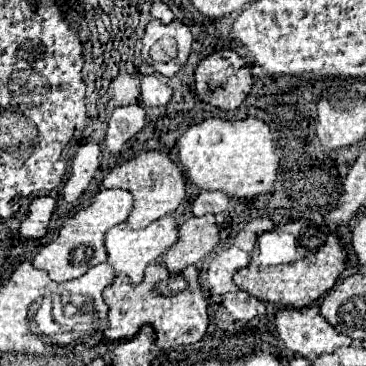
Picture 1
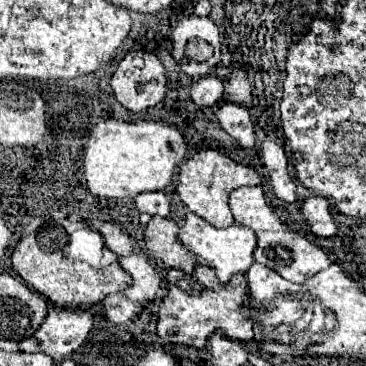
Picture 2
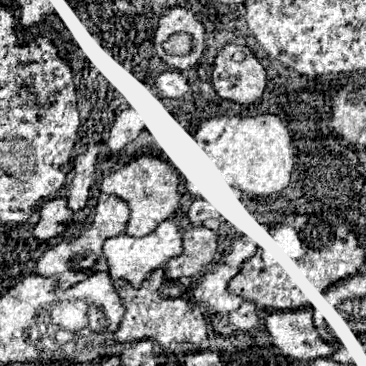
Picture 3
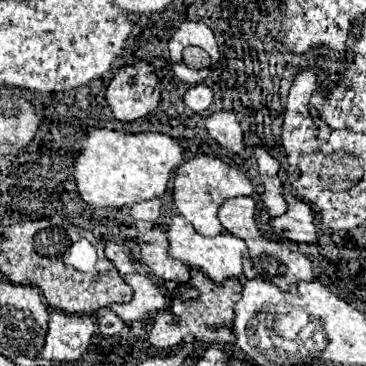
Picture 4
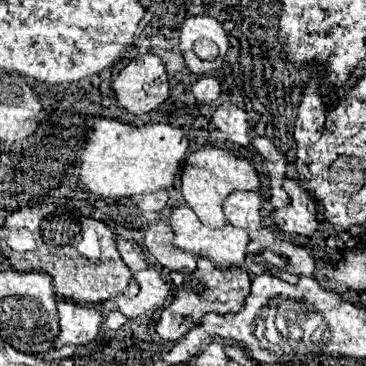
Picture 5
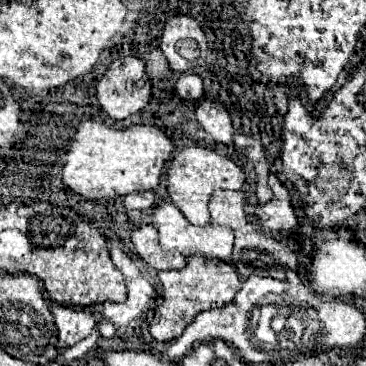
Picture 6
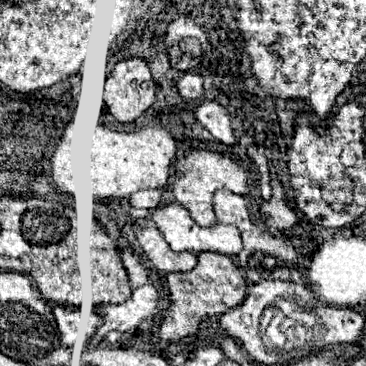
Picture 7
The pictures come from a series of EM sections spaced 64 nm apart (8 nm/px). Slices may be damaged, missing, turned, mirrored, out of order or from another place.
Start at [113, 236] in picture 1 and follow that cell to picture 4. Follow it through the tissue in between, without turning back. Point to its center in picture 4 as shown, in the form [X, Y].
[221, 258]

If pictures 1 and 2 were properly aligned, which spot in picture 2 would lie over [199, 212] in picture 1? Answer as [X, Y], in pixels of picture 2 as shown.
[166, 212]

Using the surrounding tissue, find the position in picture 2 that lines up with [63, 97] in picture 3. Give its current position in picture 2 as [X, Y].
[296, 92]

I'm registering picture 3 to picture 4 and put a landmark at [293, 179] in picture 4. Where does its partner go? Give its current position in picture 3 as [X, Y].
[65, 175]

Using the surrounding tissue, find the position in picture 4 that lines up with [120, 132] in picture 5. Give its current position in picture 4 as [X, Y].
[109, 142]

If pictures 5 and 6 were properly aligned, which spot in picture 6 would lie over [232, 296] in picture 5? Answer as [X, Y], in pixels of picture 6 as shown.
[224, 294]

